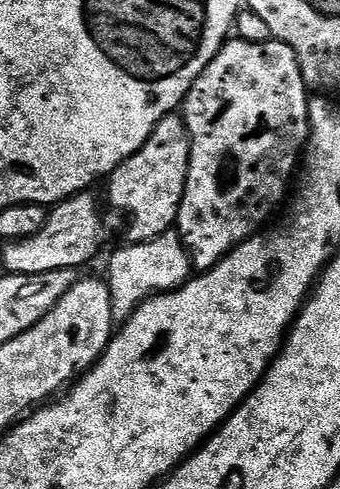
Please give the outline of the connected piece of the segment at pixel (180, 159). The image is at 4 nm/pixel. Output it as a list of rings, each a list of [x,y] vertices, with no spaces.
[[[173,113],[162,117],[162,121],[154,129],[154,133],[144,142],[142,149],[134,153],[118,169],[112,172],[106,180],[108,199],[116,211],[129,215],[128,243],[149,243],[154,237],[173,230],[176,218],[182,205],[182,197],[186,193],[186,177],[190,169],[190,137],[184,124],[184,116]]]

